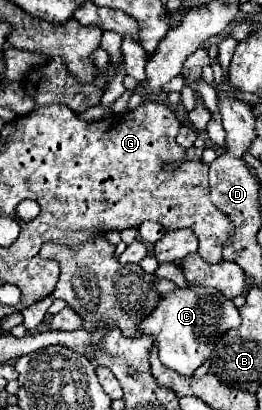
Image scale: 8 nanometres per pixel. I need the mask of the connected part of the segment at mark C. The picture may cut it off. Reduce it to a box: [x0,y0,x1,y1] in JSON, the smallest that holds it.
[140,286,238,376]

